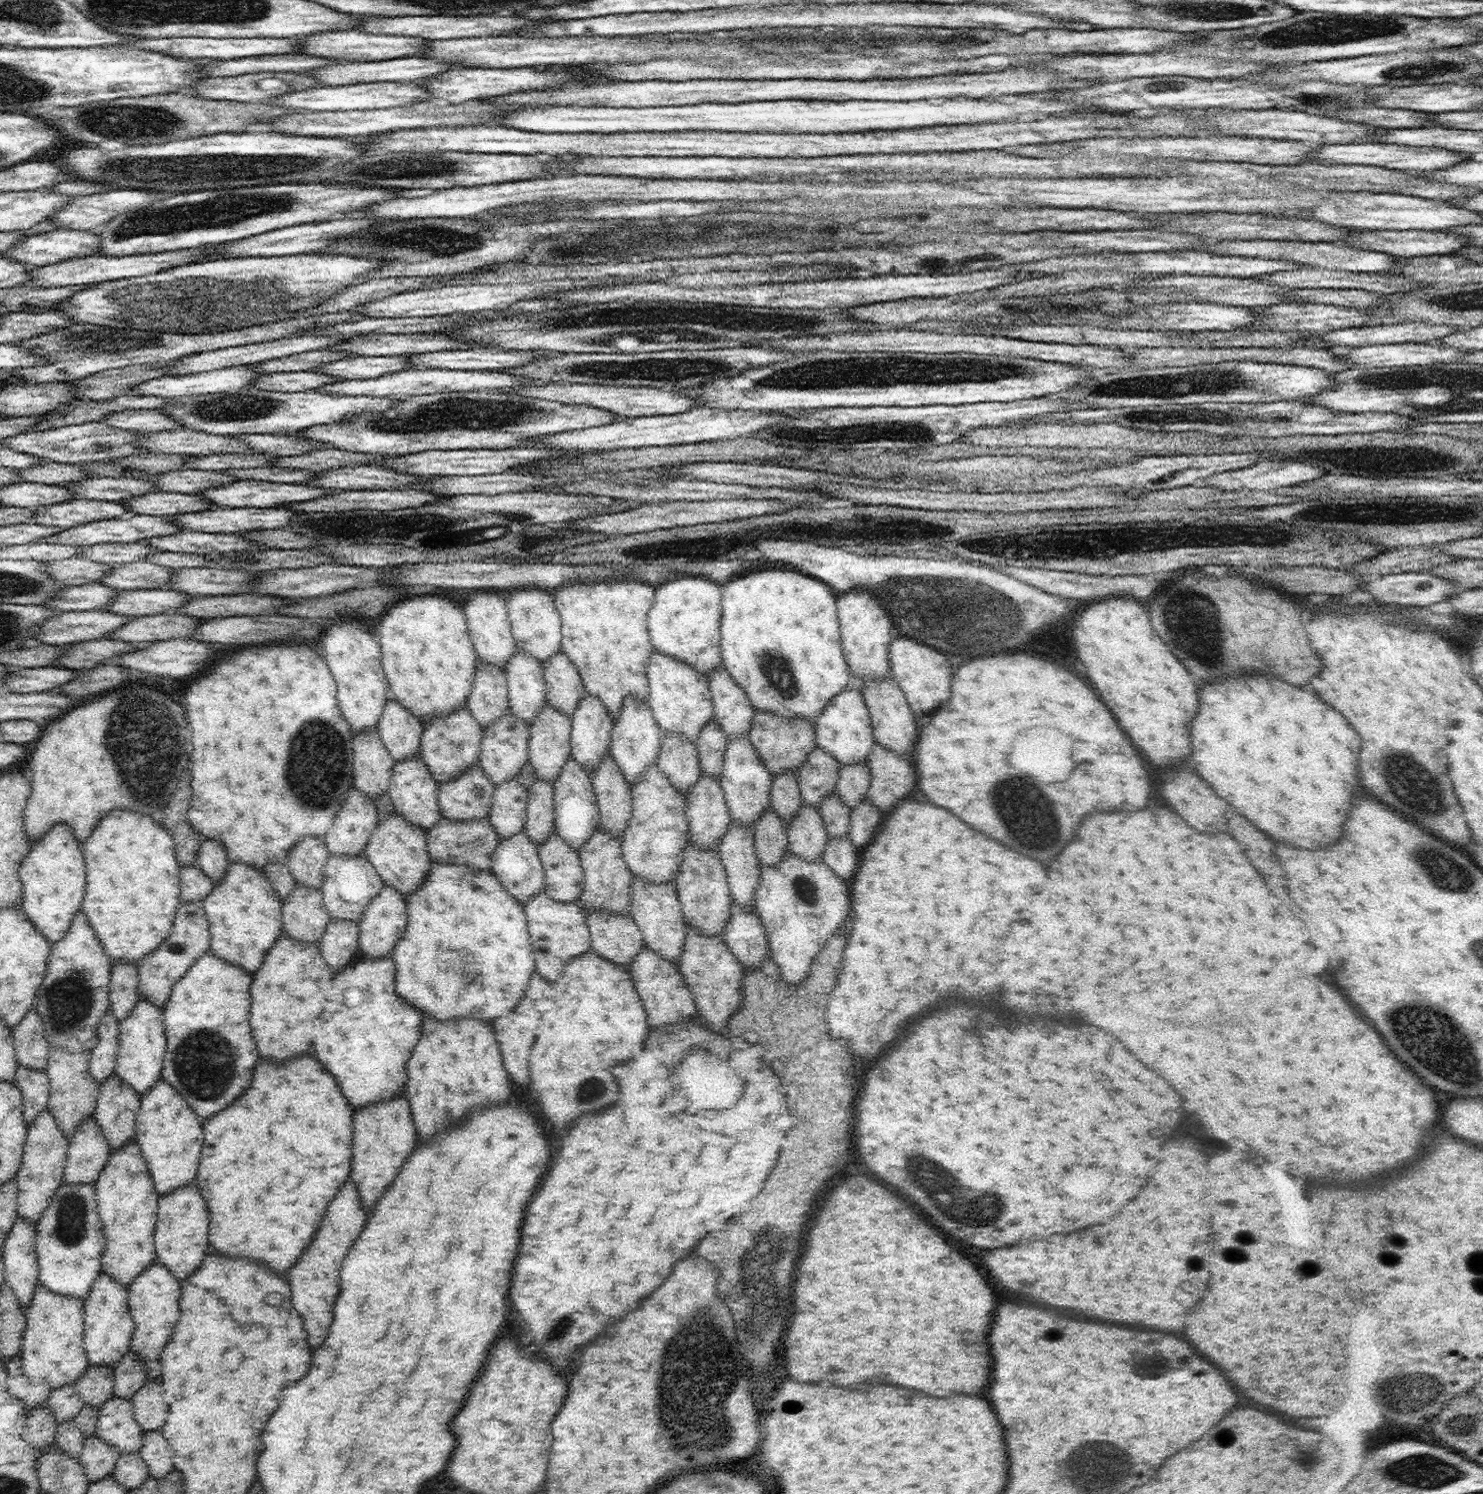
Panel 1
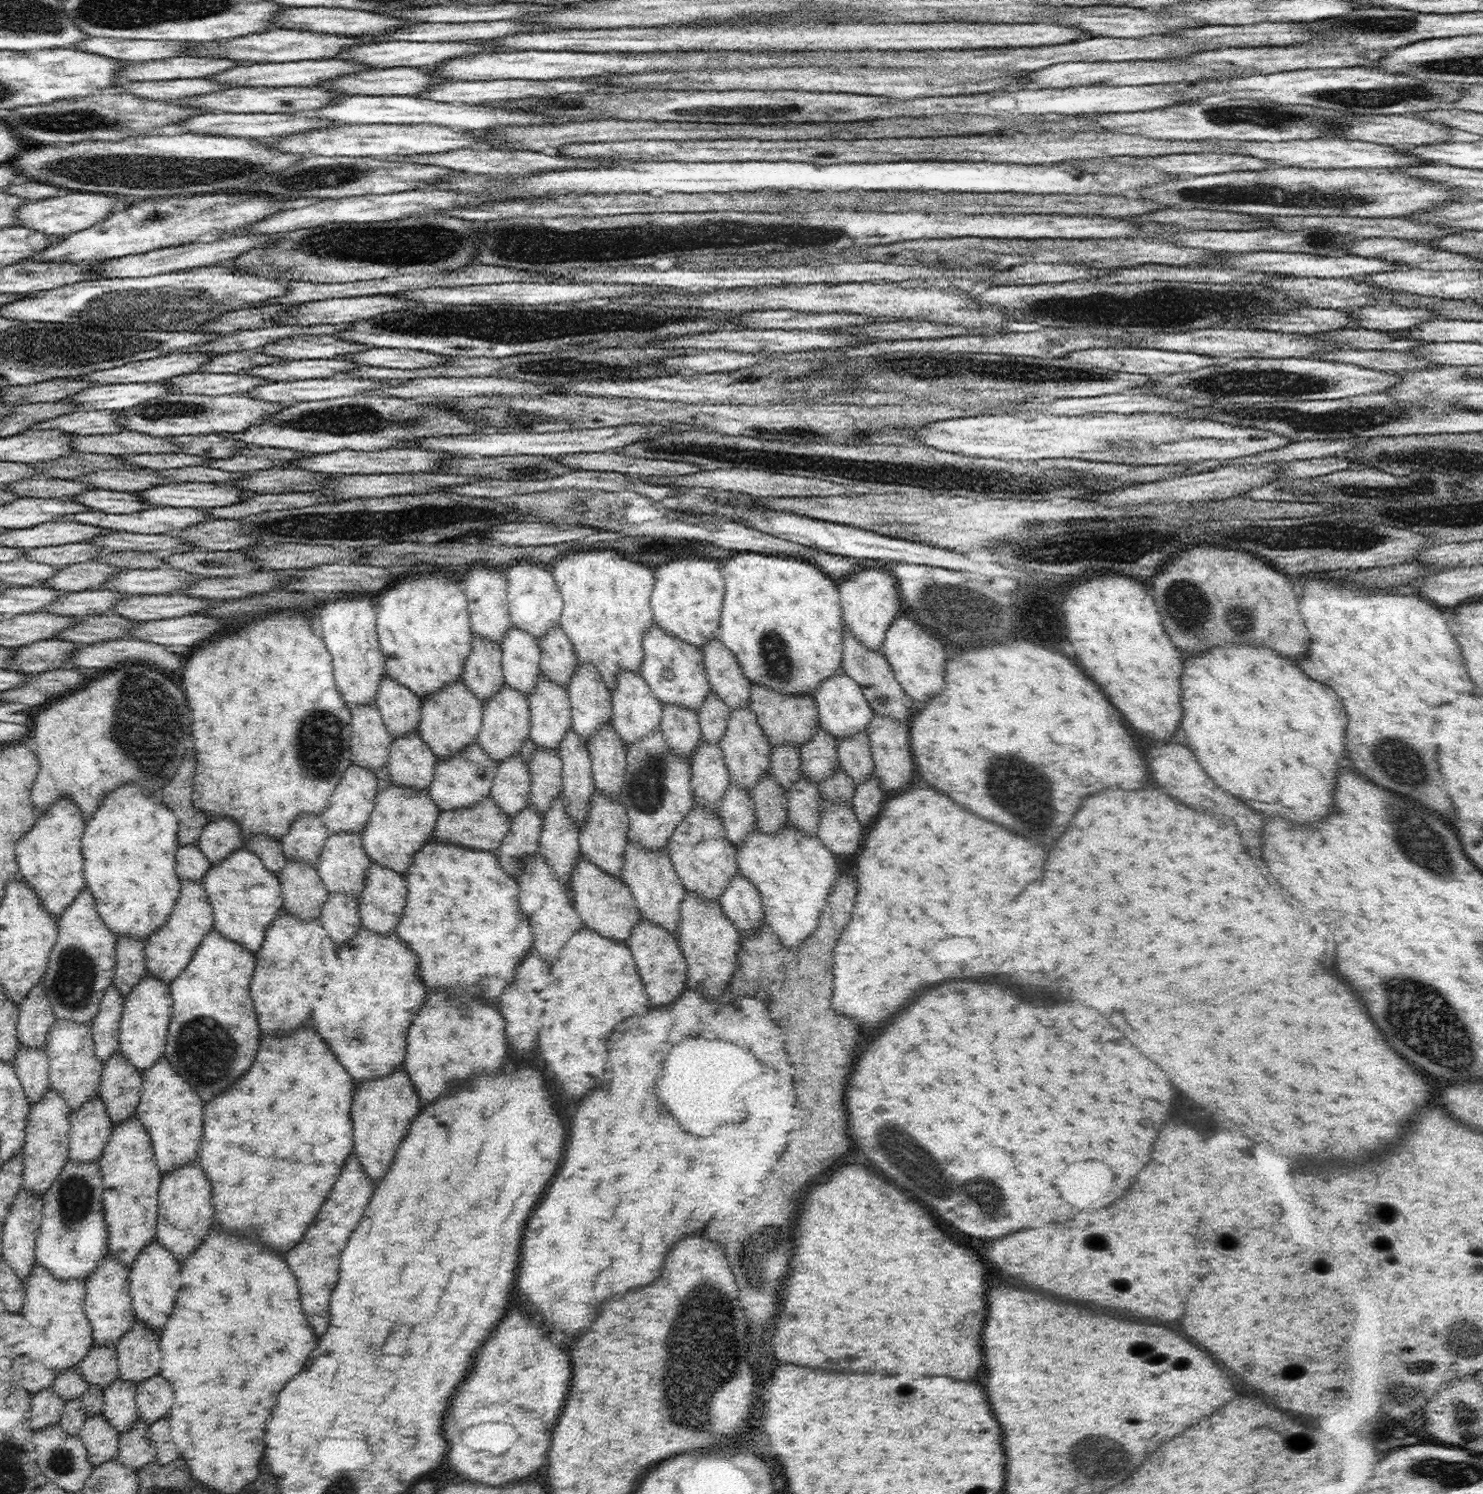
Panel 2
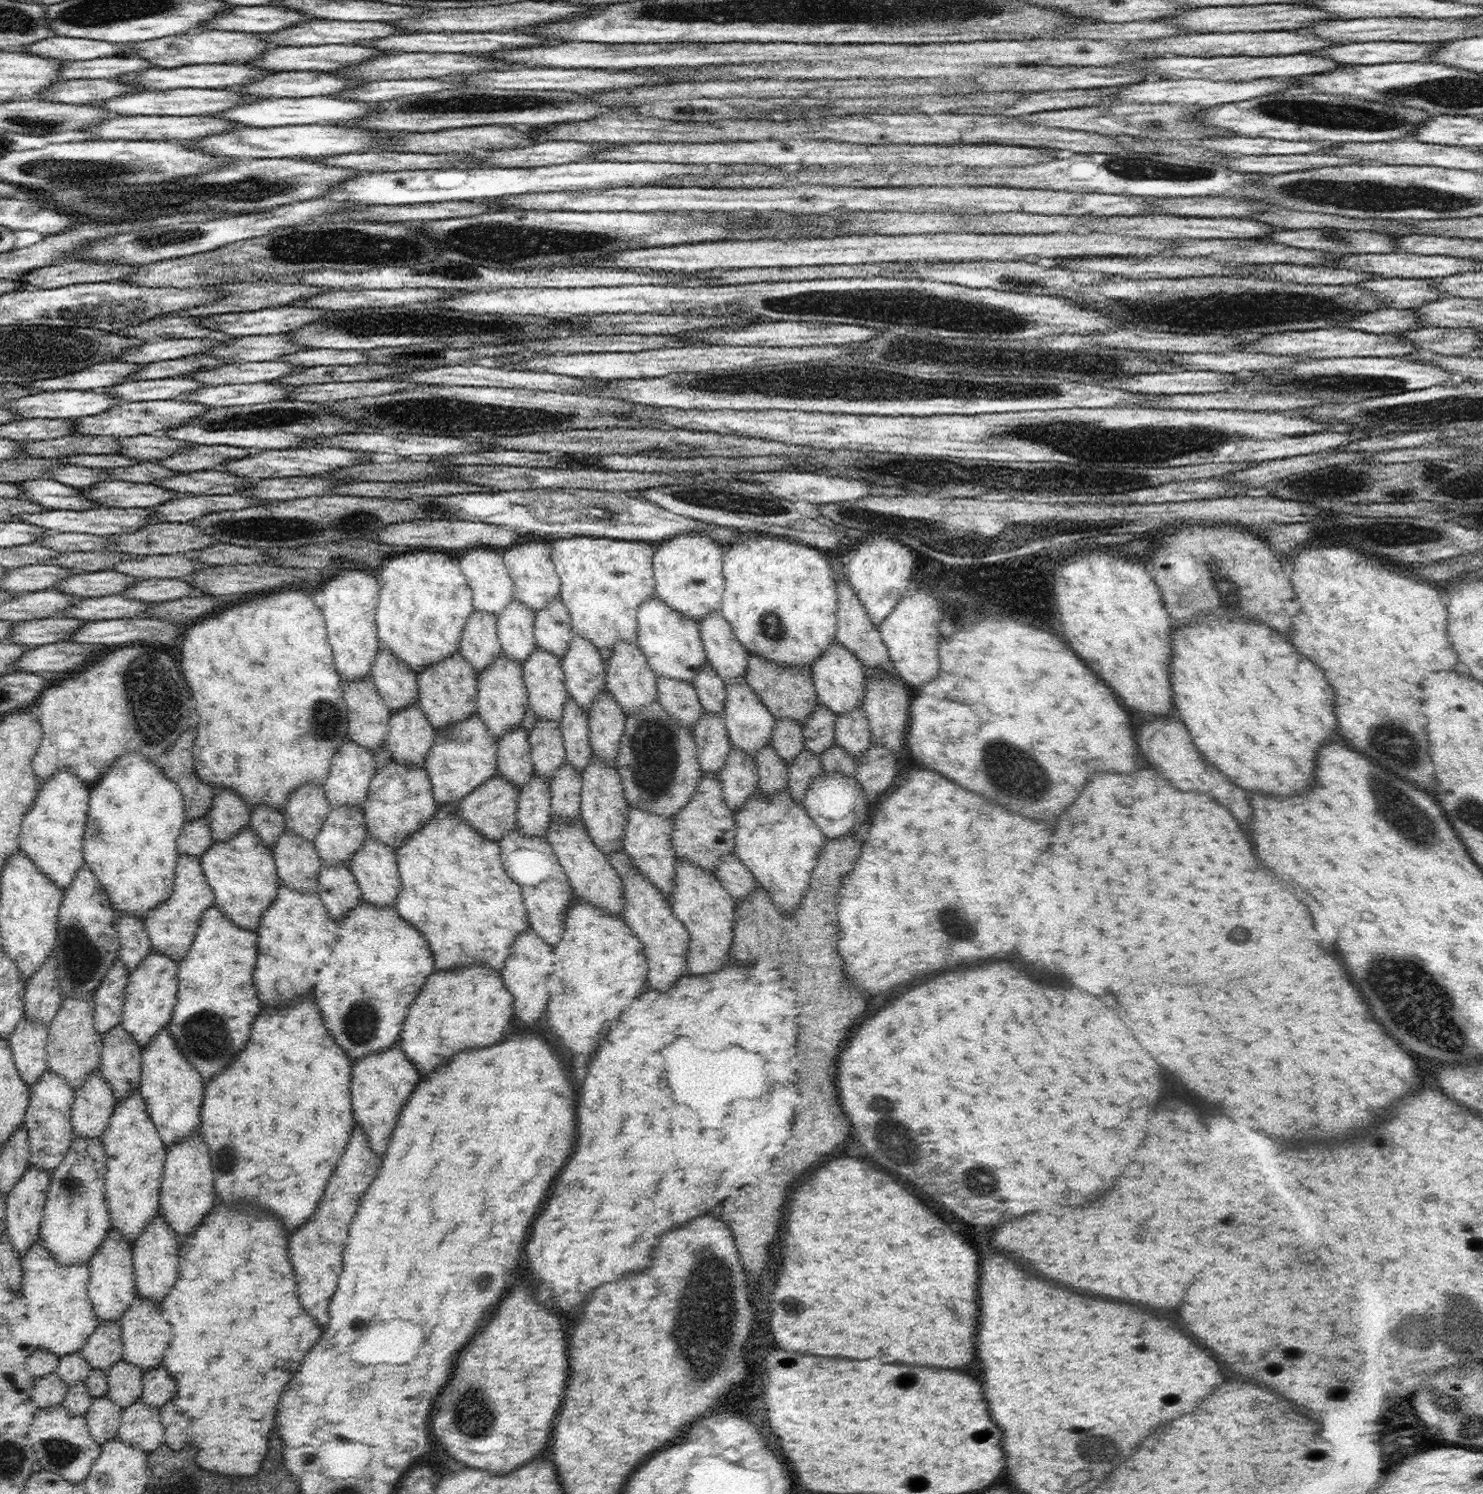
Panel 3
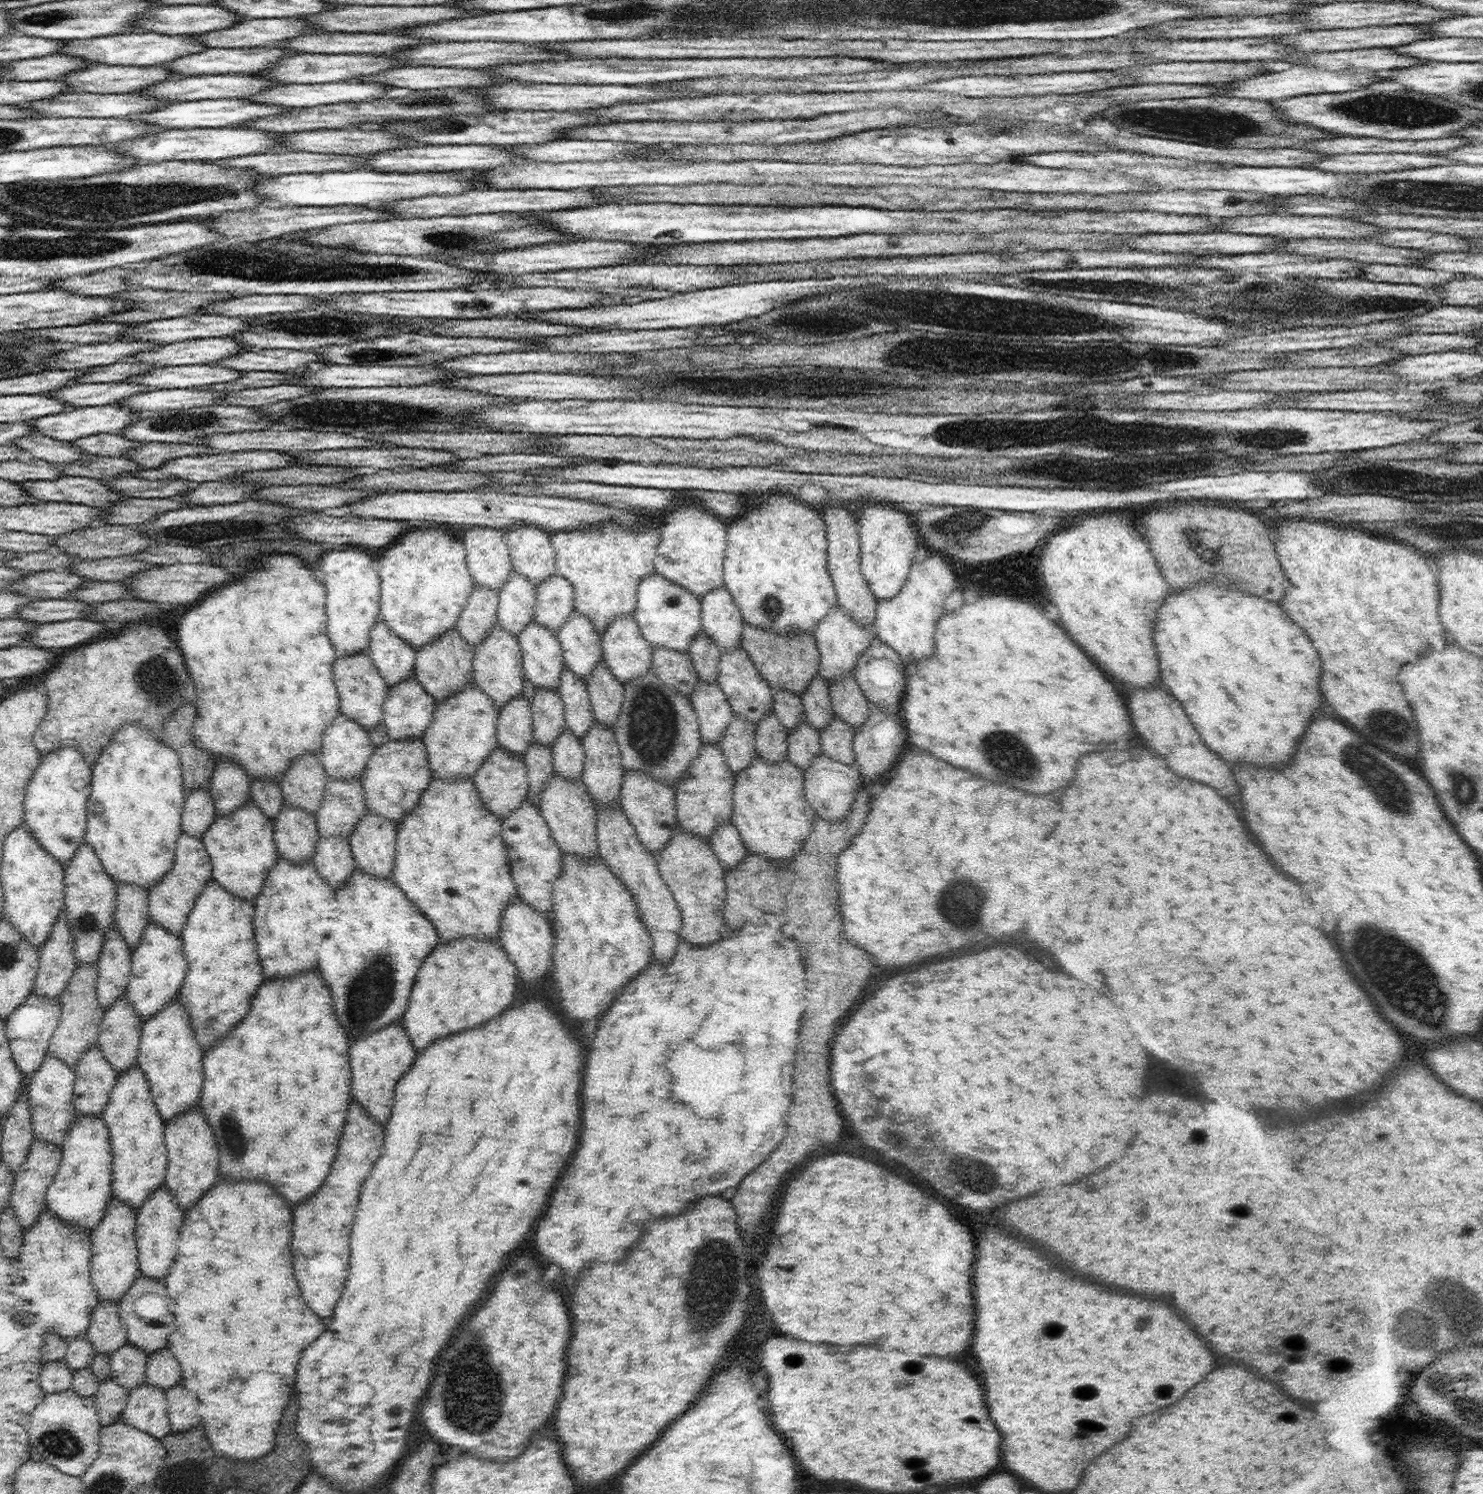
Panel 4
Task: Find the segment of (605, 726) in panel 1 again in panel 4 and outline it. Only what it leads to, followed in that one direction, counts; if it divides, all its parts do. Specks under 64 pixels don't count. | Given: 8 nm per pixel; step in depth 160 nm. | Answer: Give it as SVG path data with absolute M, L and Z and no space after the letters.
M574 611L561 626L557 637L565 666L586 682L595 666L603 660L601 636L592 621L585 614Z

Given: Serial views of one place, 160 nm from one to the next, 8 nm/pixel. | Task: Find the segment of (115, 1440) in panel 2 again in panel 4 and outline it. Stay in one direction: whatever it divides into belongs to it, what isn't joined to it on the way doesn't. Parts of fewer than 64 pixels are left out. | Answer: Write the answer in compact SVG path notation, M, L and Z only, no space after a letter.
M112 1378L99 1383L94 1398L101 1426L114 1424L121 1420L122 1413L127 1405L128 1394L127 1388L119 1385Z

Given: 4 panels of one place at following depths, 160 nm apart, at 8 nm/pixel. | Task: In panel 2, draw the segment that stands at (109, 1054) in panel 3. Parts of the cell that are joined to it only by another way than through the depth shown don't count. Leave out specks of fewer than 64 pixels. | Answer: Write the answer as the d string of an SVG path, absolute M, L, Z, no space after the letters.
M118 1050L103 1066L98 1096L106 1105L114 1126L134 1116L143 1090L141 1072Z

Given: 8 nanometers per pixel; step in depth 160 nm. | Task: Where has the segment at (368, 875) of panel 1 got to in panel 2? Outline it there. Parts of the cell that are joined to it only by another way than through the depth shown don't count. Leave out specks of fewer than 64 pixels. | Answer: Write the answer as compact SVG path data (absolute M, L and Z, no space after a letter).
M332 833L322 849L317 871L330 893L344 893L360 898L365 887L365 878L372 861L363 845L363 835L360 833Z

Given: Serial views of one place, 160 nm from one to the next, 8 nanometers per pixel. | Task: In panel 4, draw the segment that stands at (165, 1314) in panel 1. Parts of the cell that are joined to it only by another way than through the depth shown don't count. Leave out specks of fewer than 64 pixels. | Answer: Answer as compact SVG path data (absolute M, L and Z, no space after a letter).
M162 1184L154 1193L150 1194L141 1208L137 1210L135 1239L142 1275L150 1278L164 1278L168 1274L168 1268L174 1262L174 1256L178 1252L180 1228L184 1222L184 1212L176 1204L178 1202L174 1202L174 1196L168 1194L167 1186Z

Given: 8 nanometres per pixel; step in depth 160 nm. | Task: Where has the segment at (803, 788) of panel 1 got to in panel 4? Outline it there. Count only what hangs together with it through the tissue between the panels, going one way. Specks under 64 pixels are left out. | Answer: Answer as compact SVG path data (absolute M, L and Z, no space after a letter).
M816 674L811 678L808 688L801 694L805 719L820 733L834 716L829 692L829 684L822 676Z

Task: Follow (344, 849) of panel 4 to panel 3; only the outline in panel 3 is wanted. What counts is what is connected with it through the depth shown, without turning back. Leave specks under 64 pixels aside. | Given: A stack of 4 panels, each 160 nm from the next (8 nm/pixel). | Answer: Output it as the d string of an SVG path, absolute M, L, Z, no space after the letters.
M324 865L318 875L316 891L336 922L340 922L361 899L359 884L348 865Z

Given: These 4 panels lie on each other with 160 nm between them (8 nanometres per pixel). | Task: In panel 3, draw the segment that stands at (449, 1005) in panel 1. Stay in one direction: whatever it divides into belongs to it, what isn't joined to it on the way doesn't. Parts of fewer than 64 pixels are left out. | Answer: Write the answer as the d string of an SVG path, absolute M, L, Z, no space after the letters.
M459 802L438 804L435 815L427 825L411 834L396 850L401 889L396 897L395 909L430 942L436 972L472 964L486 964L500 970L508 958L517 936L529 926L521 888L510 880L501 861L498 841L487 839L458 813Z

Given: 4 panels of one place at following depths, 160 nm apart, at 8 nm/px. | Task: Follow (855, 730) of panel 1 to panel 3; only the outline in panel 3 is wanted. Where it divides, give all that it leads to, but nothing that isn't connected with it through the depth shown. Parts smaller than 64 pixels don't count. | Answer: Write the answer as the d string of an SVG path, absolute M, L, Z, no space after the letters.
M837 640L827 649L812 664L813 683L817 692L817 702L826 705L838 718L840 715L851 713L856 707L862 707L867 681L863 664L854 653L846 650L847 648Z

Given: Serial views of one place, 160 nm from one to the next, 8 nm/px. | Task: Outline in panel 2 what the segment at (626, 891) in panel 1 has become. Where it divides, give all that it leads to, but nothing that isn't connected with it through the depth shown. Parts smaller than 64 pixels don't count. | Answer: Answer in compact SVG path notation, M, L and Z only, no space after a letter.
M600 790L594 792L590 812L586 817L579 834L579 847L582 856L598 866L605 873L614 878L621 878L621 870L624 866L624 853L628 840L629 816L627 808L618 800L602 794Z

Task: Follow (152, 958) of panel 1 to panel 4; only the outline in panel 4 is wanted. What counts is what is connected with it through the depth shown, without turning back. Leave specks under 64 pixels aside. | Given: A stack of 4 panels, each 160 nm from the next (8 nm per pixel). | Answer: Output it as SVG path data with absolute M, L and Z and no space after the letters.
M182 831L178 838L178 848L176 848L176 858L172 868L162 877L157 885L153 886L147 893L149 894L149 920L158 923L167 931L174 933L181 938L181 930L186 924L188 914L198 896L202 894L206 882L212 876L212 863L210 855L206 852L203 839L195 837Z

